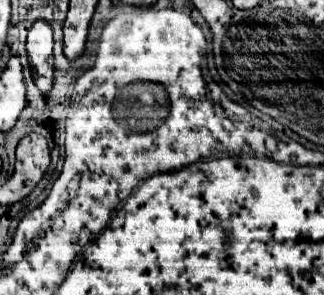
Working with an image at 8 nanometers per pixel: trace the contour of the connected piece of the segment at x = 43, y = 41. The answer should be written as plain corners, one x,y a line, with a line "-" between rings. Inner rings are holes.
37,21
29,29
27,37
27,55
33,67
33,79
41,93
49,93
53,89
53,31
49,23

